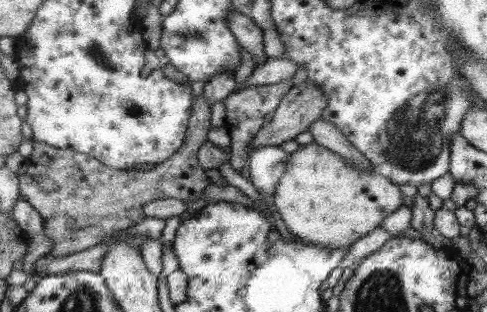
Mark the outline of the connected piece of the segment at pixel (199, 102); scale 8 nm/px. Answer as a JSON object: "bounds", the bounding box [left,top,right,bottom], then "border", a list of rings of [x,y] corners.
{"bounds":[18,96,210,257],"border":[[[198,96],[192,102],[187,131],[181,146],[167,160],[155,165],[149,171],[115,170],[101,164],[92,156],[71,149],[53,148],[48,144],[32,139],[32,152],[25,160],[25,172],[18,177],[19,197],[21,200],[29,199],[30,206],[43,219],[43,234],[53,241],[53,247],[51,247],[47,256],[64,257],[85,250],[112,235],[121,233],[128,226],[134,225],[144,217],[140,211],[140,206],[147,201],[162,198],[174,198],[180,201],[199,198],[202,190],[208,185],[209,179],[198,165],[196,154],[199,147],[207,141],[206,134],[210,127],[209,116],[210,107],[202,96]]]}

